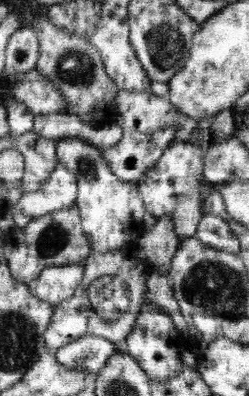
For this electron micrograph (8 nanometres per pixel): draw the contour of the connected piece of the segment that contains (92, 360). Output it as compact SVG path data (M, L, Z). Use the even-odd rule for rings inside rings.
M84 335L65 343L62 348L58 348L55 355L64 367L76 371L88 369L96 378L108 362L108 357L120 349L128 353L124 342L114 344L102 337Z

